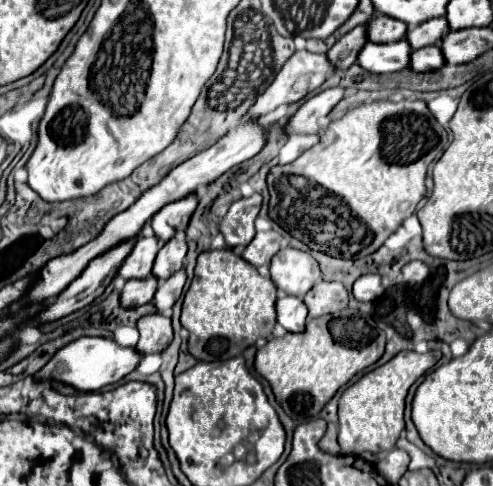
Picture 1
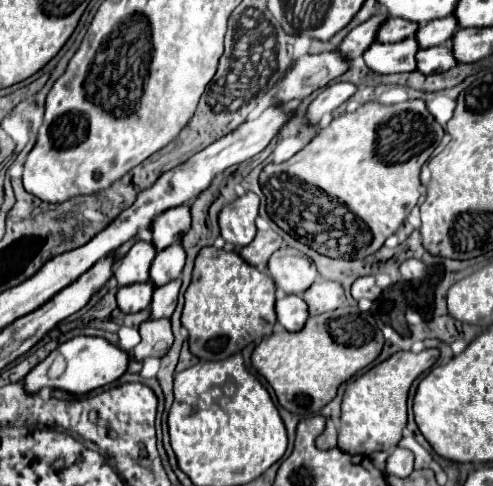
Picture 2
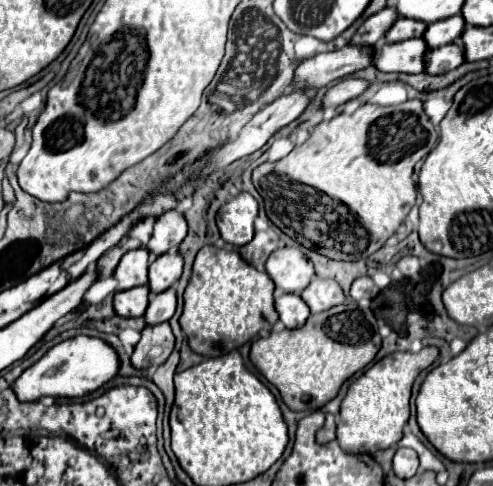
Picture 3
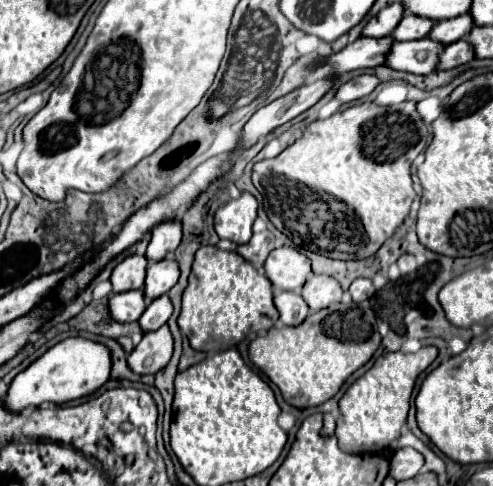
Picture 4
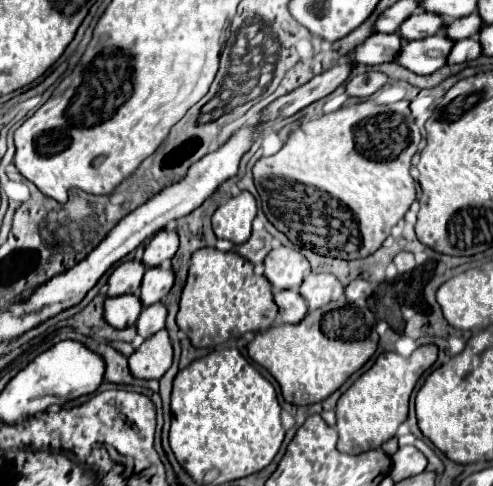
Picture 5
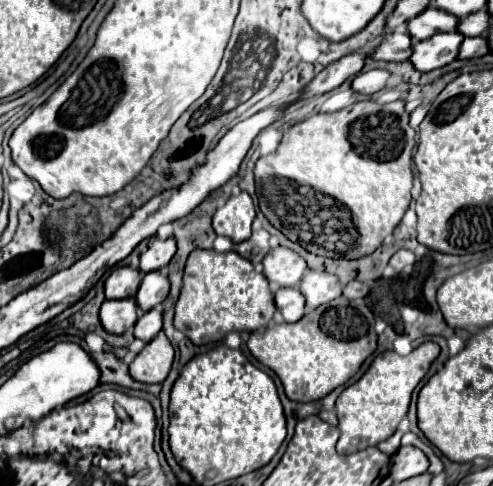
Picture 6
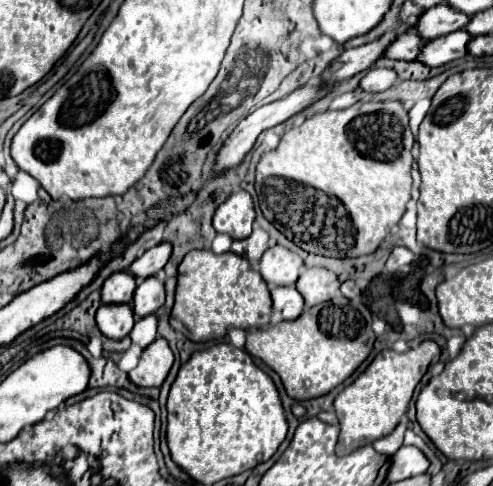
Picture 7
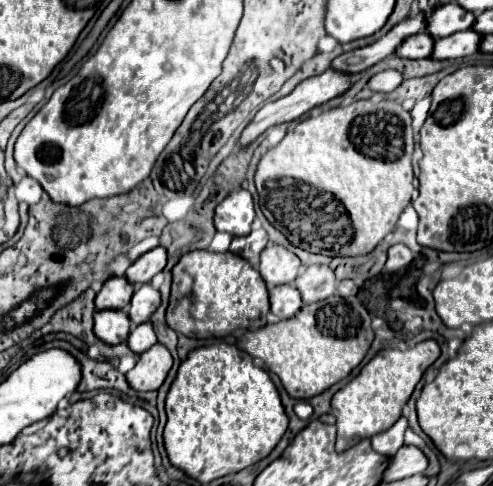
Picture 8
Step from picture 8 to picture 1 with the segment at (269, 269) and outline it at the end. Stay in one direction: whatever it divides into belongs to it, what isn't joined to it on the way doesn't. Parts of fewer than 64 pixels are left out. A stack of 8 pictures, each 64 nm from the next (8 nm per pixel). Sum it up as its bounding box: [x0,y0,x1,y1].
[270,246,320,296]

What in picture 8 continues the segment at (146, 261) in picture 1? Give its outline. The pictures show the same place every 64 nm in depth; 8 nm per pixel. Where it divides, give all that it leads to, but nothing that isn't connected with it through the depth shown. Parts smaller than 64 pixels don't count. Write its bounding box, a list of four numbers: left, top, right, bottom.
[94,278,134,310]

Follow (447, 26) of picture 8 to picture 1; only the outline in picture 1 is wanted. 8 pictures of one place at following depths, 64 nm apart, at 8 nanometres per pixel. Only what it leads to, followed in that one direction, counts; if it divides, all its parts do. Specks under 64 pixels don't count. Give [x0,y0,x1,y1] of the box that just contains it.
[368,16,408,44]

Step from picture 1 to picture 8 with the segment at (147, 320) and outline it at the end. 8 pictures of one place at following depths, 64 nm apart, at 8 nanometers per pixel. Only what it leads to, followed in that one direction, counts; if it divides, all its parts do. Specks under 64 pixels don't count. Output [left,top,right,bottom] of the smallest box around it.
[126,344,172,392]

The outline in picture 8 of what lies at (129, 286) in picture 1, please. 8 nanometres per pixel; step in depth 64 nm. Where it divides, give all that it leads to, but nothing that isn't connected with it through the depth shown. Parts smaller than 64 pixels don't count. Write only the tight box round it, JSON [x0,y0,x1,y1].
[94,310,130,346]

